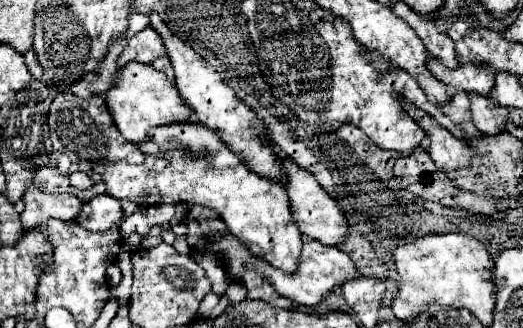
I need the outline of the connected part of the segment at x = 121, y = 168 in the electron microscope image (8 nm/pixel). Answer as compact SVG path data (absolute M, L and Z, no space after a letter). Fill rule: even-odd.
M178 123L178 125L164 125L152 129L152 141L162 149L162 155L146 155L146 161L142 165L128 165L128 163L102 163L96 165L94 171L100 173L108 185L108 195L116 199L130 199L142 205L164 205L164 203L196 203L214 209L230 229L230 233L258 259L264 259L272 267L284 271L284 273L296 273L298 259L300 259L300 247L302 247L302 233L298 231L296 223L290 215L290 203L286 189L280 183L274 183L270 179L264 179L250 171L240 155L230 151L218 137L216 131L200 125L200 123ZM200 151L206 151L204 159L196 159Z

